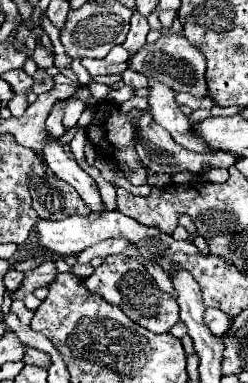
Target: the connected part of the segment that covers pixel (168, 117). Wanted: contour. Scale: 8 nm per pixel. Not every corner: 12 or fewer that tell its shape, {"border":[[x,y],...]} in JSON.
{"border":[[149,78],[149,112],[181,146],[197,152],[175,92]]}

